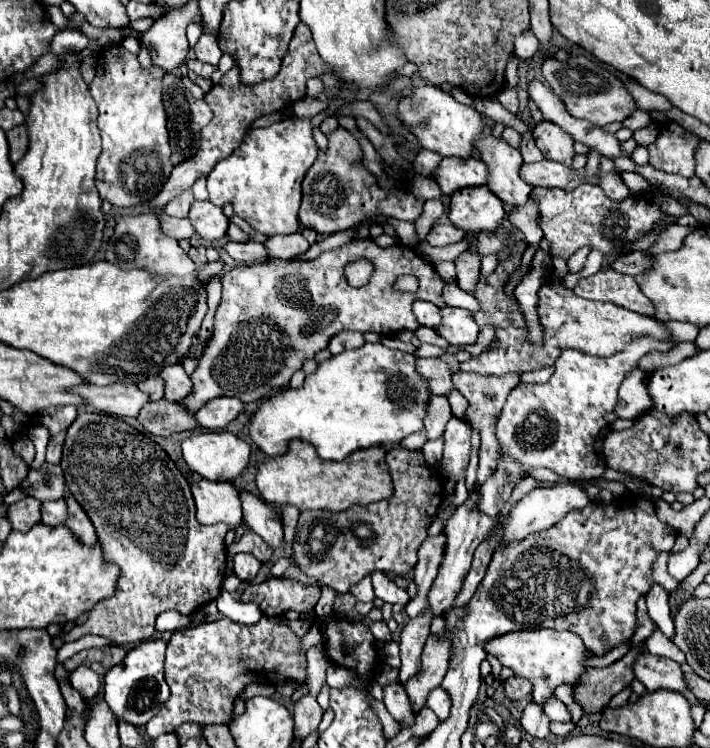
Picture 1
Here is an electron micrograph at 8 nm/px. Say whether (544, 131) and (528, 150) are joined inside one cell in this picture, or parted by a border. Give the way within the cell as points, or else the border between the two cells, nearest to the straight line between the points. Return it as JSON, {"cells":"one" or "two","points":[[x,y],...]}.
{"cells":"two","points":[[532,131],[532,135],[535,139],[537,148],[541,152],[544,152],[546,159]]}

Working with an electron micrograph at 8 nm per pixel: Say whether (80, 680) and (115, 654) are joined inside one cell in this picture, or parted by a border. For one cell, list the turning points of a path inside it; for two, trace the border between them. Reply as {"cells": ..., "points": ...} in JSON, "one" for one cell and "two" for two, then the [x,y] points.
{"cells":"two","points":[[70,673],[73,672],[73,670],[80,668],[81,666],[86,666],[87,668],[94,670],[98,675],[102,677]]}

